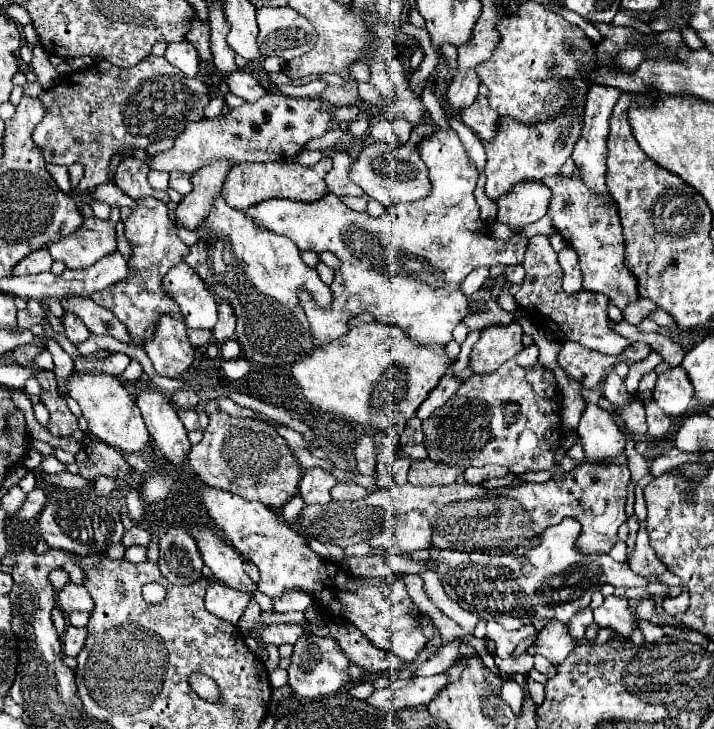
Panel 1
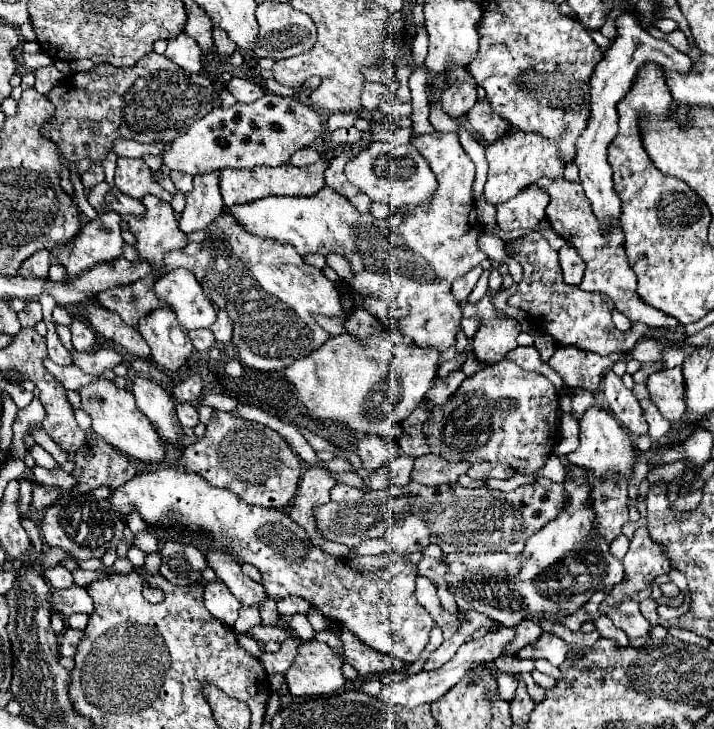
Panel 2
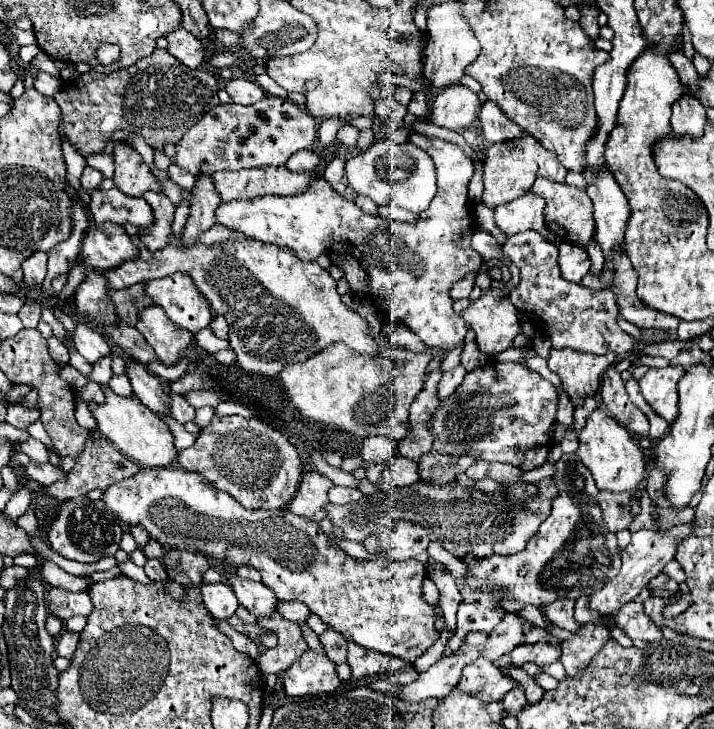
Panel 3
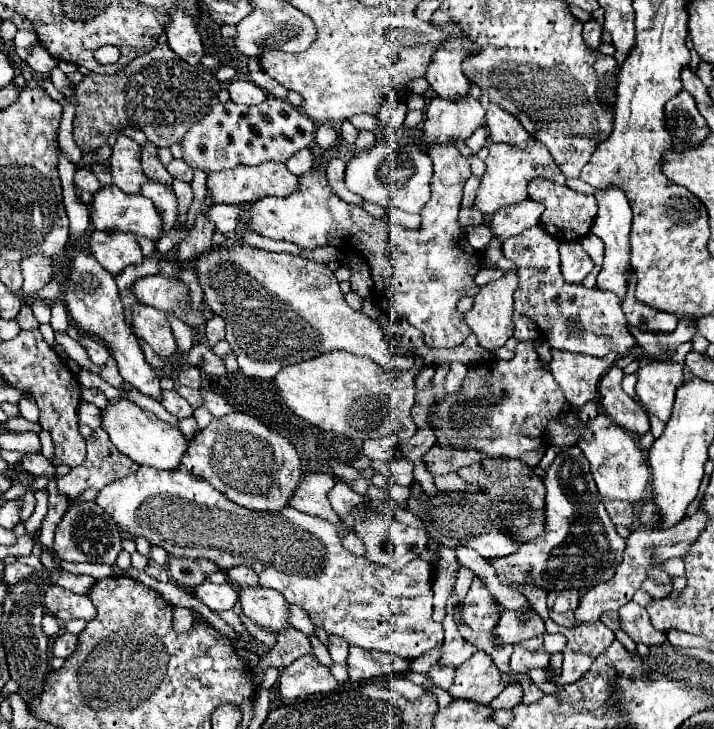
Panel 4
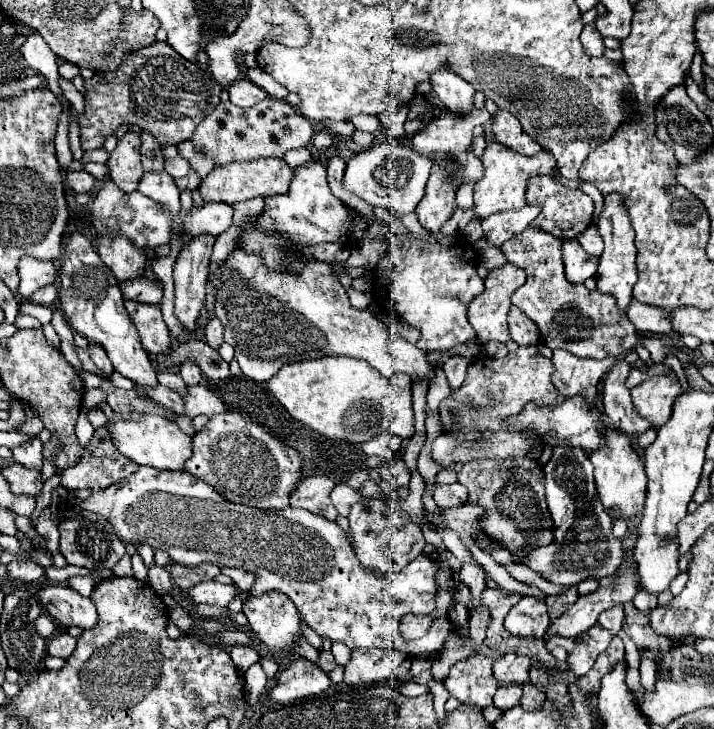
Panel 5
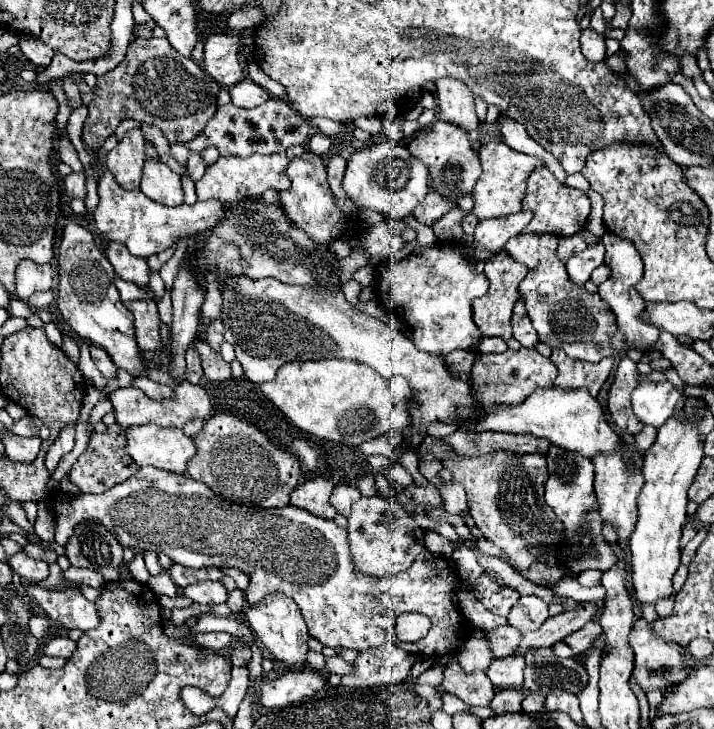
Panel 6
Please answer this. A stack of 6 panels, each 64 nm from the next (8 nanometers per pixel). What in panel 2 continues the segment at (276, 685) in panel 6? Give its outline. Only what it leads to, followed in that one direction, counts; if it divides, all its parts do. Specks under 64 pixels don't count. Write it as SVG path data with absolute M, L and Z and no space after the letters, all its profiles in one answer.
M302 642L294 664L286 672L292 696L319 696L334 693L346 680L340 672L342 658L324 642Z

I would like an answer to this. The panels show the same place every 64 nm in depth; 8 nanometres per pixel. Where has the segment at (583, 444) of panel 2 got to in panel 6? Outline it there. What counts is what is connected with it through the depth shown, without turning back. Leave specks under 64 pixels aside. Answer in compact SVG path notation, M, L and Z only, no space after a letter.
M600 454L598 458L592 460L596 468L596 478L594 478L594 492L598 498L600 506L600 516L604 522L612 524L618 532L618 544L626 550L628 548L628 538L634 532L636 520L638 520L638 510L636 510L636 498L642 488L642 472L640 470L626 470L626 464L618 454Z

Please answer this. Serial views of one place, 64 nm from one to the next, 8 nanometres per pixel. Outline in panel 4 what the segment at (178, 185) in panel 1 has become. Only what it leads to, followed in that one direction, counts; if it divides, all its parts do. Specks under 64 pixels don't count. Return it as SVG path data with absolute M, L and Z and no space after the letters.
M170 162L166 166L166 170L170 172L172 178L180 178L180 180L186 180L186 182L192 180L192 170L190 170L190 166L186 162Z

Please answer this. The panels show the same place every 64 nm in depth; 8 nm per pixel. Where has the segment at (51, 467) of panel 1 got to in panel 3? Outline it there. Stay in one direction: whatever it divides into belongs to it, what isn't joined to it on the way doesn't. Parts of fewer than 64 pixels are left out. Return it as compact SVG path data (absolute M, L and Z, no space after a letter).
M28 438L24 442L12 442L12 446L24 454L28 454L32 460L36 462L46 462L48 460L48 452L46 452L46 446L36 440L36 438Z

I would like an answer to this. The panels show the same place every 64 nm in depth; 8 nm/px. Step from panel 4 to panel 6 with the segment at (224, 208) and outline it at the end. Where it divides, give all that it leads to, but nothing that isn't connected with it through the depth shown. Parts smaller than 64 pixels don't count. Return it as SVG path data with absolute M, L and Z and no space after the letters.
M104 170L98 176L98 196L100 202L94 212L94 220L96 220L96 228L100 230L100 234L108 240L114 242L122 242L132 254L136 256L152 256L158 254L162 250L166 250L168 246L174 246L174 242L180 236L190 236L190 234L200 234L210 230L224 214L224 204L222 202L214 202L214 200L198 200L196 204L180 204L180 206L164 206L158 204L154 200L150 200L146 194L142 194L140 190L124 190L114 176L110 174L110 170Z

